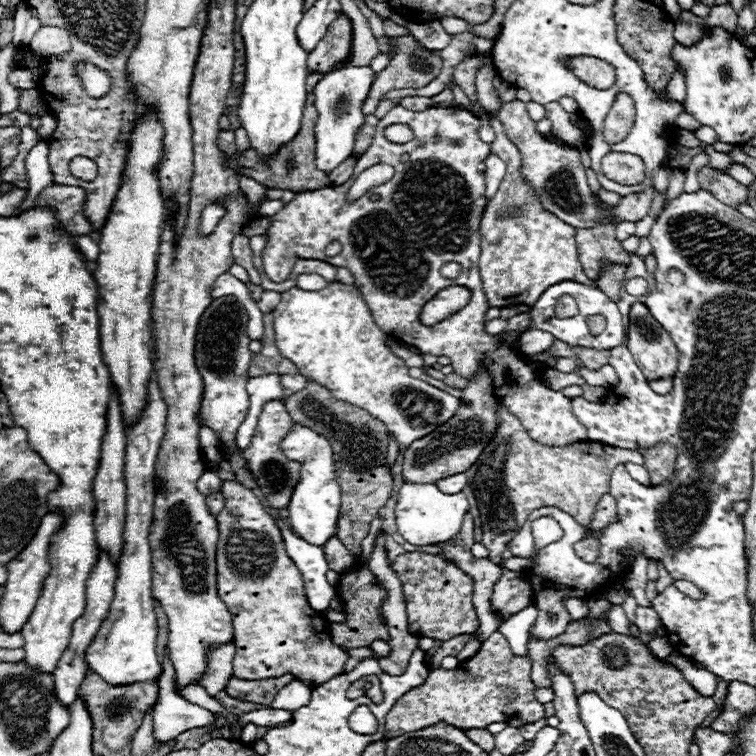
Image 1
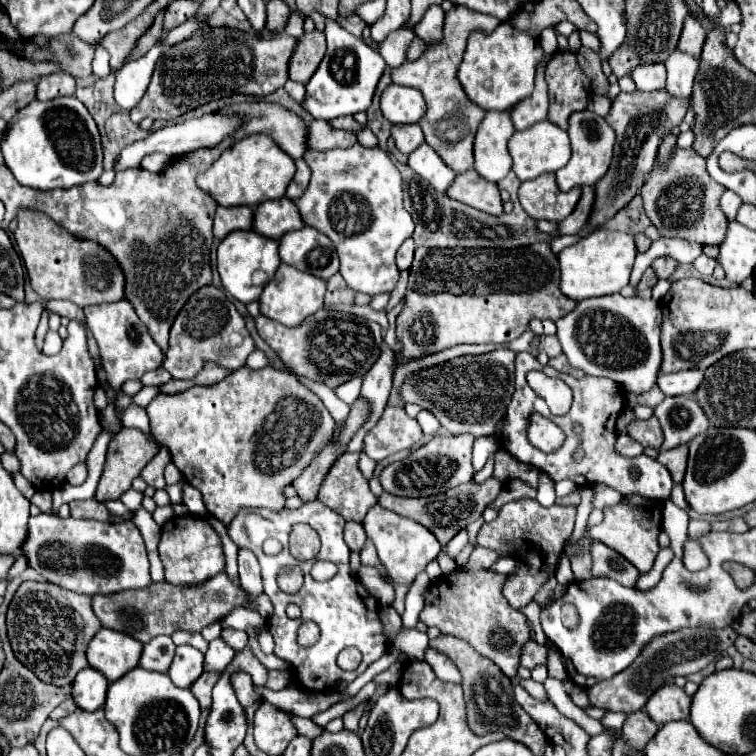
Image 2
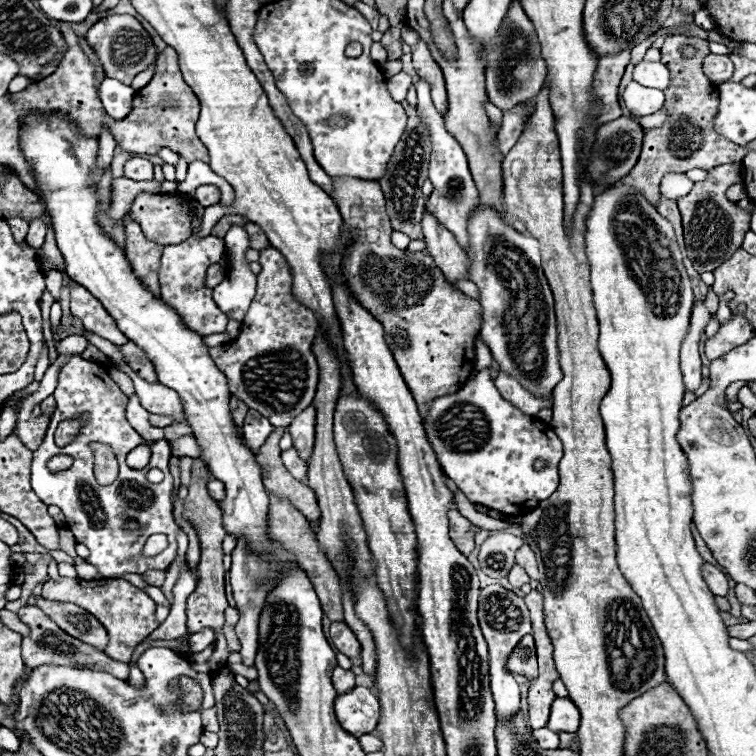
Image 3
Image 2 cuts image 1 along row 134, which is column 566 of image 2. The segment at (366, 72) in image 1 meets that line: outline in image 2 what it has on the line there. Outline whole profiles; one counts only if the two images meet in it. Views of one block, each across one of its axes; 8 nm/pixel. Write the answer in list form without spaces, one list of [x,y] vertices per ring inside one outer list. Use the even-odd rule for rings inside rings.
[[[610,294],[602,300],[582,300],[578,306],[556,322],[558,340],[570,364],[582,368],[590,376],[606,376],[624,386],[626,392],[642,394],[656,384],[662,348],[660,348],[662,312],[658,302],[640,296],[624,298]]]

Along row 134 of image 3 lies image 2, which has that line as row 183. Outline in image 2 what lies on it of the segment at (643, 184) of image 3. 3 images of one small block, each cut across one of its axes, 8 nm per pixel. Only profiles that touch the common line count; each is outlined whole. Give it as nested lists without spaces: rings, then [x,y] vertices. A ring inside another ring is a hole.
[[[674,148],[672,158],[666,168],[654,166],[648,180],[644,182],[640,194],[644,200],[644,210],[650,222],[658,228],[660,236],[678,236],[698,244],[720,246],[726,238],[728,220],[718,208],[718,198],[726,190],[722,184],[714,182],[706,170],[706,158],[698,156],[692,148]]]

